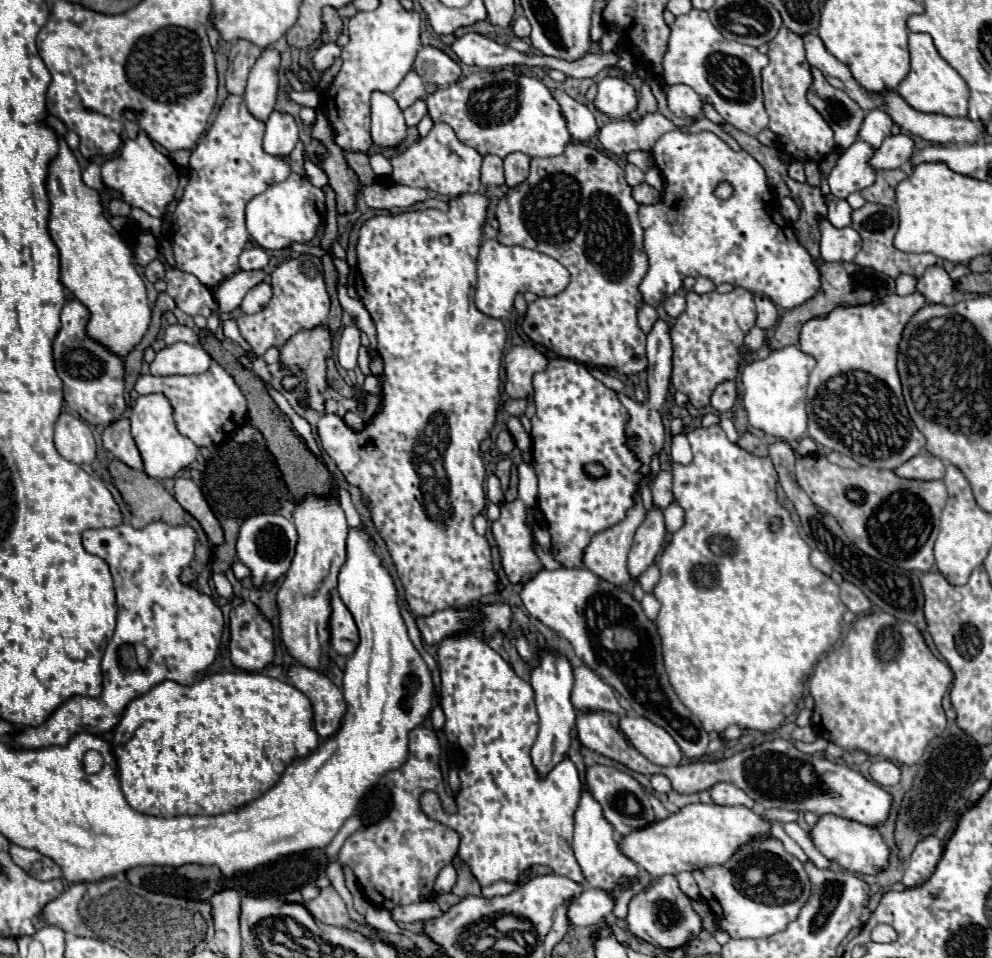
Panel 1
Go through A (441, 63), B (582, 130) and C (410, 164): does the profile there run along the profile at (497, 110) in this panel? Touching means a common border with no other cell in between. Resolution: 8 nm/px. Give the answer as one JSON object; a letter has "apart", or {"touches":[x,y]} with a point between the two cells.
{"A":{"touches":[449,83]},"B":{"touches":[561,114]},"C":{"touches":[458,138]}}

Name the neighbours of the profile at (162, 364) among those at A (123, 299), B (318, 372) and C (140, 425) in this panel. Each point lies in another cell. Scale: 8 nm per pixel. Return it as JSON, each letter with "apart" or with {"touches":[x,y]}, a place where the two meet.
{"A":"apart","B":"apart","C":"apart"}

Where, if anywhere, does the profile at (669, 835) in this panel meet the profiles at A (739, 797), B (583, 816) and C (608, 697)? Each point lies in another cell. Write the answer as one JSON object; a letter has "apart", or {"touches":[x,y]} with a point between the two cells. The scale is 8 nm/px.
{"A":{"touches":[734,805]},"B":{"touches":[627,856]},"C":"apart"}

